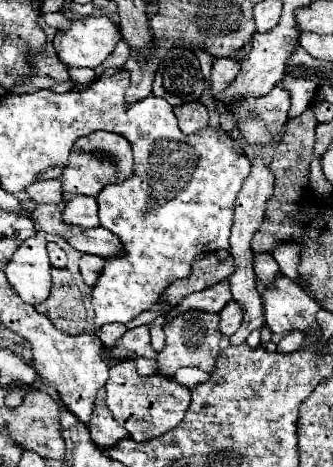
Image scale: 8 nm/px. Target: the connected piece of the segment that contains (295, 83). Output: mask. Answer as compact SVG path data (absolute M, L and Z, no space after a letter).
M290 75L282 81L282 87L286 87L292 95L292 107L290 117L298 117L304 109L308 109L316 95L316 83L310 79L292 79Z

